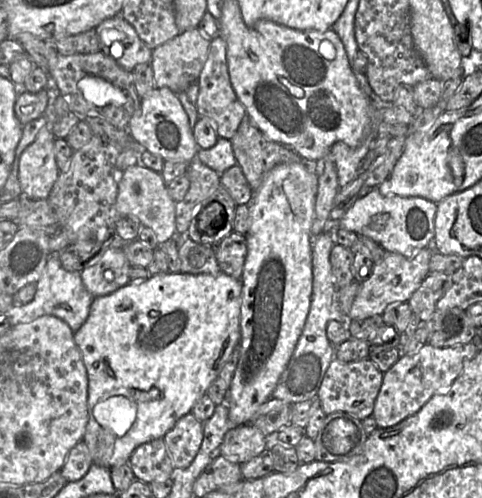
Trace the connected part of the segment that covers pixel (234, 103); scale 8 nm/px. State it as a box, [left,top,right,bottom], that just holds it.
[195,35,246,139]

